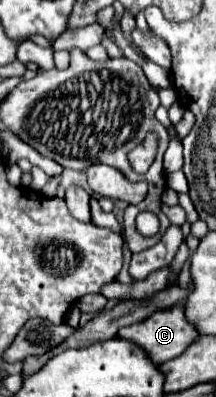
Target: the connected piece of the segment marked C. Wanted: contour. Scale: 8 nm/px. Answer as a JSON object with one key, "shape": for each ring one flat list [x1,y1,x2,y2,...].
{"shape":[[173,305,169,309,153,313,143,323,135,323,135,325,127,325,127,327,119,329,119,337,137,343,141,349,145,349,149,353,149,357,153,359,155,365,161,365,169,359,179,357,199,337,199,331,195,329,195,325,191,325,191,321,187,321,185,307,183,305]]}

